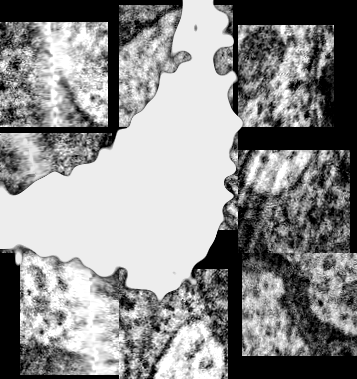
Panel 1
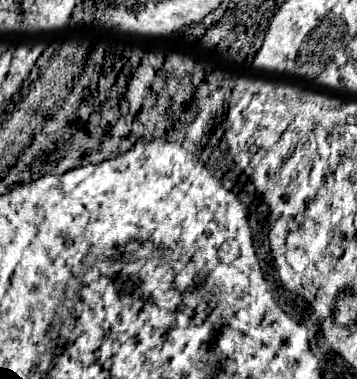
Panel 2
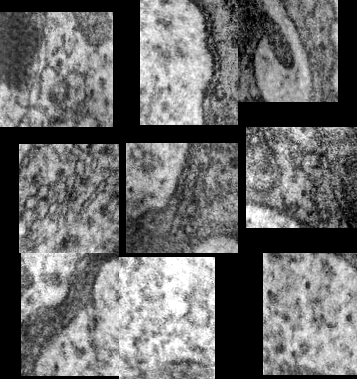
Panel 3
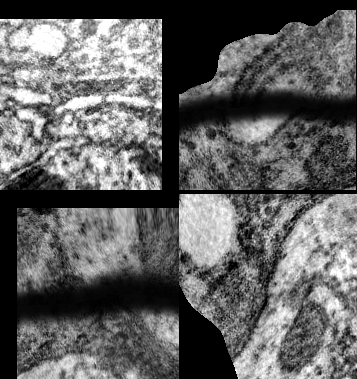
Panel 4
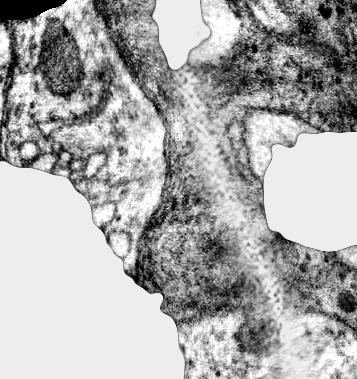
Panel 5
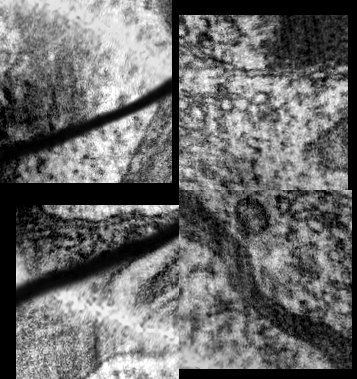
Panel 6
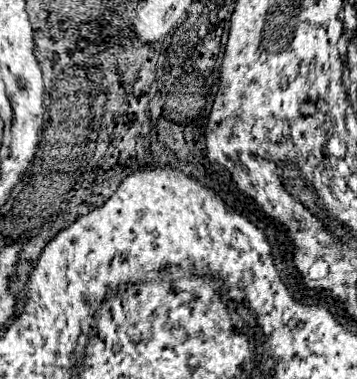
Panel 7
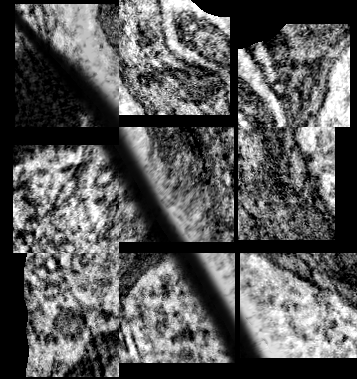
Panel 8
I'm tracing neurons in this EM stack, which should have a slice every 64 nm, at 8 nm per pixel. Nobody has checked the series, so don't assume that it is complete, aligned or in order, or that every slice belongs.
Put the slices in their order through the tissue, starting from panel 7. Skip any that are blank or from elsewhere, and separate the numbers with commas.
7, 2, 6, 8, 3, 1, 4, 5

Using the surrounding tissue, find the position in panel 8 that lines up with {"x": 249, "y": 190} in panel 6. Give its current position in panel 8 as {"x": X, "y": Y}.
{"x": 43, "y": 320}

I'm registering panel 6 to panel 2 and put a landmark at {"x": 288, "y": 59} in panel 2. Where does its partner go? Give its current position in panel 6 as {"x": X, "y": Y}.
{"x": 333, "y": 179}

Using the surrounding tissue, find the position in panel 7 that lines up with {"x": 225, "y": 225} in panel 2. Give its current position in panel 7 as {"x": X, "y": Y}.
{"x": 239, "y": 252}

